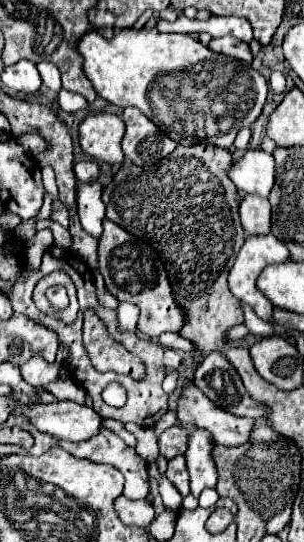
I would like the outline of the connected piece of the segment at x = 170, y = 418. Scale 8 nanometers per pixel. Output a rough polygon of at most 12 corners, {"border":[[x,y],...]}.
{"border":[[167,411],[157,423],[155,433],[169,429],[177,423],[177,415]]}

